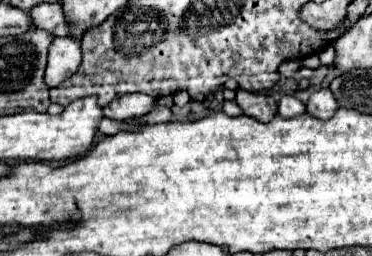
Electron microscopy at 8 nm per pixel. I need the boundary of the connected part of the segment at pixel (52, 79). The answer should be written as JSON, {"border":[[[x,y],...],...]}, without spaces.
{"border":[[[54,37],[48,53],[48,67],[46,67],[46,85],[56,87],[64,79],[76,73],[82,61],[80,39],[76,37]]]}

